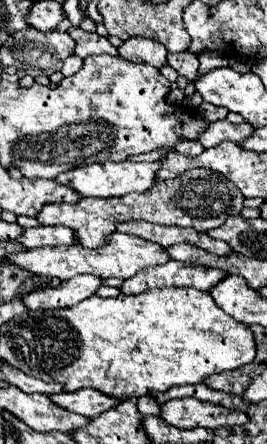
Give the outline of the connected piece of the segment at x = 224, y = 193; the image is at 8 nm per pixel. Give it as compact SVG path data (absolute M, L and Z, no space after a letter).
M188 169L176 179L156 181L146 193L128 193L124 197L108 199L80 199L78 203L46 203L36 215L40 225L64 225L74 231L76 243L86 249L96 249L104 243L104 237L116 231L116 223L142 219L158 225L188 227L198 233L206 233L220 227L228 215L238 215L244 207L244 195L236 191L236 185L224 175L208 169Z

